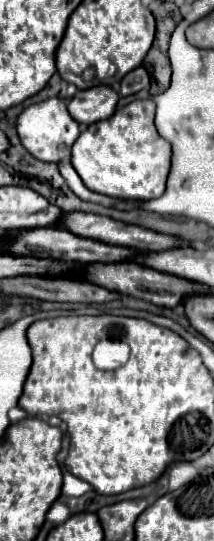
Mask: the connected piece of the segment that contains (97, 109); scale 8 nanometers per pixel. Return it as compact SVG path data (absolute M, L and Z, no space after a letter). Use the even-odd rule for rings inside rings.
M94 86L88 90L78 90L68 102L68 112L80 124L92 124L96 120L108 118L118 102L118 94L110 86Z

